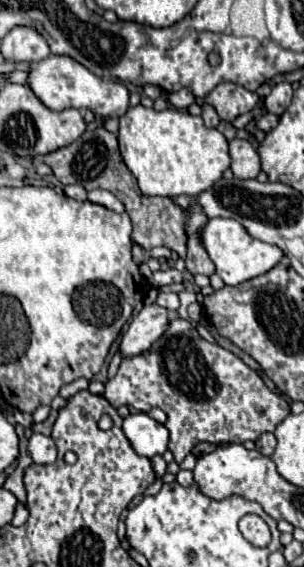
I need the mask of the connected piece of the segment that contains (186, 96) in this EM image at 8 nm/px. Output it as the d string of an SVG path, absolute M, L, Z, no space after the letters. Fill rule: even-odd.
M181 89L181 91L177 91L177 93L171 93L171 95L169 95L169 101L171 101L171 105L177 107L177 109L187 109L189 105L195 103L195 95L193 95L189 89Z

